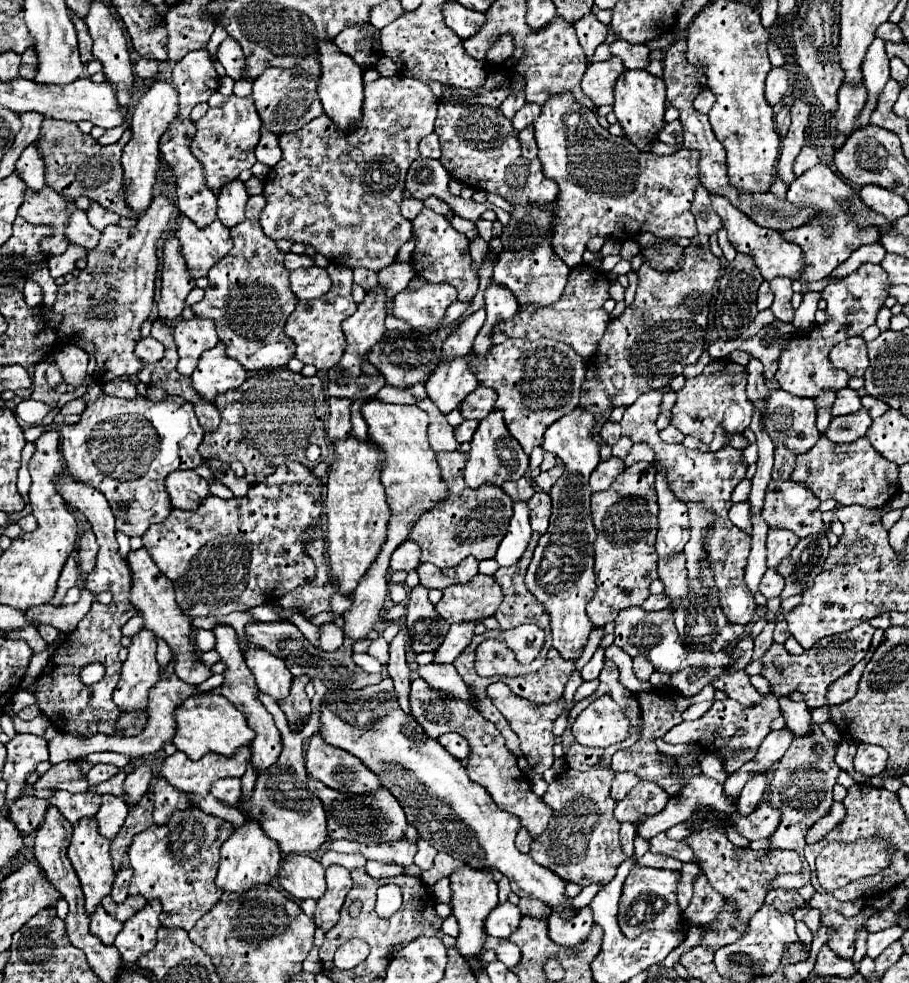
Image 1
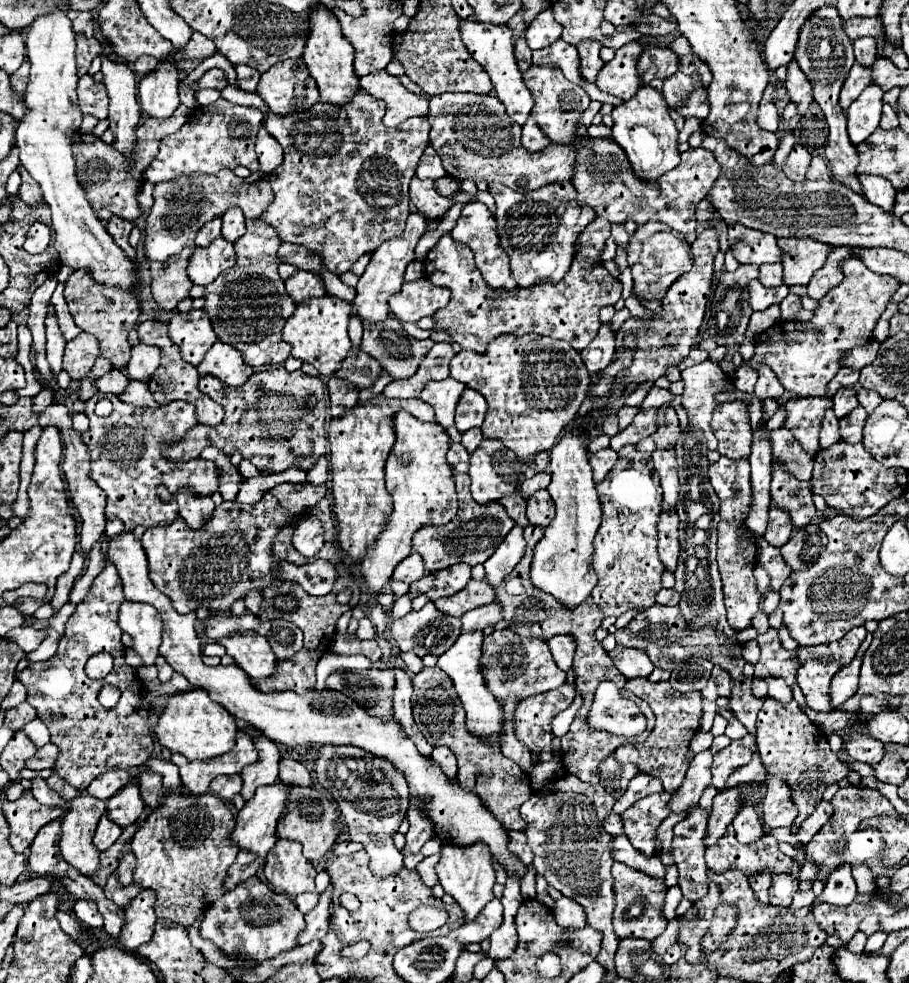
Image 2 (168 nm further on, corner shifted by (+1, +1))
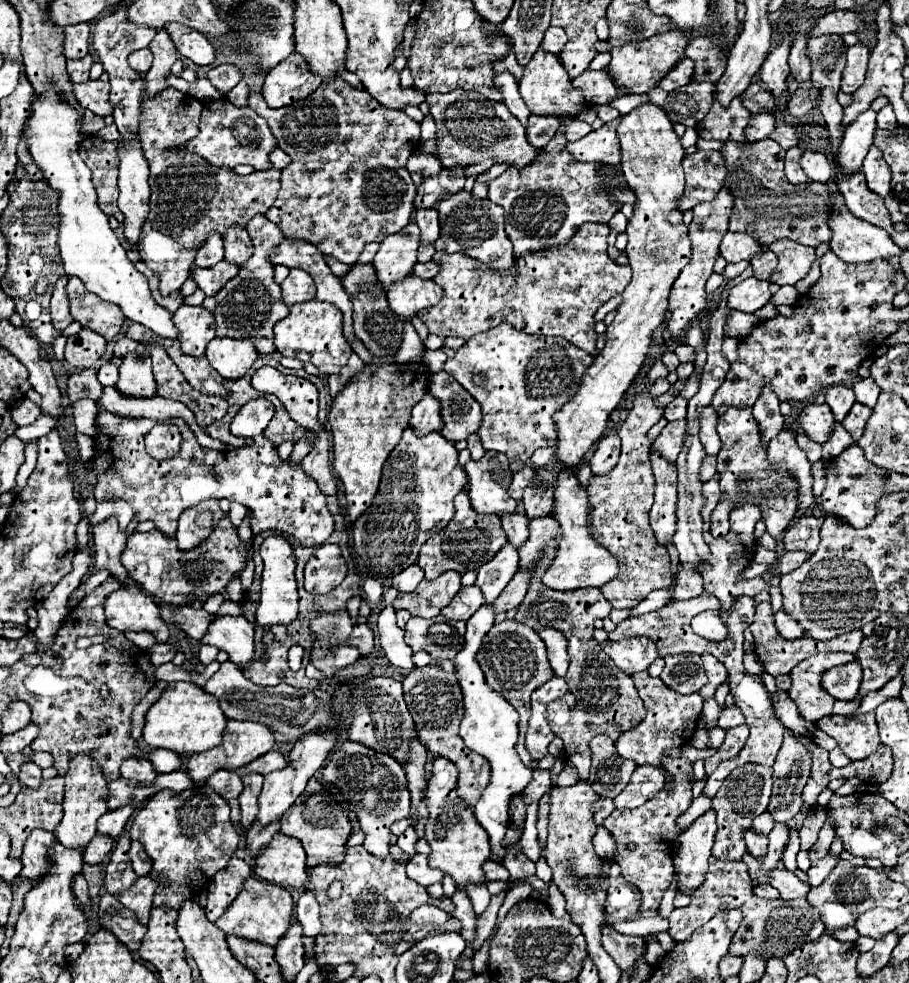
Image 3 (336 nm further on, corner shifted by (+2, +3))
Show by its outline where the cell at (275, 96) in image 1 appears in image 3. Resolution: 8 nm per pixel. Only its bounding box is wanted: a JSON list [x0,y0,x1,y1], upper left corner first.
[263,52,321,108]

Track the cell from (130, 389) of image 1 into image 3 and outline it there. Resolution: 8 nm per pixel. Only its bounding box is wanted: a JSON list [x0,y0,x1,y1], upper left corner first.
[97,362,117,386]

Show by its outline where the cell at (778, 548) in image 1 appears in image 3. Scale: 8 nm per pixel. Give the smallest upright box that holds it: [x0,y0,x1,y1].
[711,408,797,538]

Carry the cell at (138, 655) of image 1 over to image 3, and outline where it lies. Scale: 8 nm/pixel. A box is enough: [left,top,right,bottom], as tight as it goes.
[103,584,169,644]

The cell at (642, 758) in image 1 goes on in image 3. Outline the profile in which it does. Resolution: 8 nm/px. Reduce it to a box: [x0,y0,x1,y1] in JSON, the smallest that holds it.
[615,672,703,768]

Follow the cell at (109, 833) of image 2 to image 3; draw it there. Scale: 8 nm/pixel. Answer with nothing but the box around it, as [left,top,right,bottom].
[83,836,113,864]

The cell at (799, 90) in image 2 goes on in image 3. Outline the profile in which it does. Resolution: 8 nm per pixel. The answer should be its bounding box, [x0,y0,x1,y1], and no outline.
[789,34,811,82]

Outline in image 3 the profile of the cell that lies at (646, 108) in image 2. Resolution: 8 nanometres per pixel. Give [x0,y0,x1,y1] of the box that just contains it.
[553,102,691,468]

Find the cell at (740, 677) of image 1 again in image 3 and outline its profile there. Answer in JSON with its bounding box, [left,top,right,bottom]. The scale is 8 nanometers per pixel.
[699,654,727,698]

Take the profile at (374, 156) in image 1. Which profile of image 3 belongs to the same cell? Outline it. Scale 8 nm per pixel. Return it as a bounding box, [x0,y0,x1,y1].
[249,78,419,266]

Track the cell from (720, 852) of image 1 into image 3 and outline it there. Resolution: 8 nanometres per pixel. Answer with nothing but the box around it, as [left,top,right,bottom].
[713,764,771,860]

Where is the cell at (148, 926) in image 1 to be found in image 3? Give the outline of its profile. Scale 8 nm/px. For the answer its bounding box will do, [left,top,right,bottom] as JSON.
[115,876,157,924]

